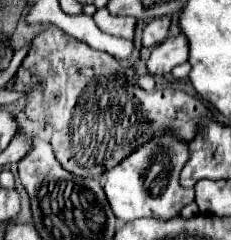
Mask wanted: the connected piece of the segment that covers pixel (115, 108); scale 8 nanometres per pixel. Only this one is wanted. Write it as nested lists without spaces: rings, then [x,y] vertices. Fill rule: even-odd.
[[[55,25],[43,29],[31,41],[31,49],[19,69],[31,69],[21,79],[23,89],[19,89],[25,93],[25,99],[27,99],[25,115],[31,121],[43,121],[45,127],[51,129],[51,147],[53,147],[57,161],[61,163],[63,169],[67,169],[69,173],[73,173],[77,177],[97,179],[107,169],[113,169],[125,157],[129,157],[129,153],[133,153],[133,149],[145,145],[145,141],[151,141],[153,137],[157,137],[159,133],[165,133],[165,131],[177,139],[189,141],[195,135],[197,123],[201,121],[201,117],[205,117],[205,113],[209,113],[207,107],[199,99],[195,99],[183,91],[139,89],[133,67],[121,67],[121,61],[115,59],[113,55],[91,49],[87,43],[67,35],[65,31],[61,31]],[[79,69],[91,71],[91,73],[87,73],[89,77],[81,77]],[[87,89],[91,89],[91,97],[83,97],[83,93]]]

